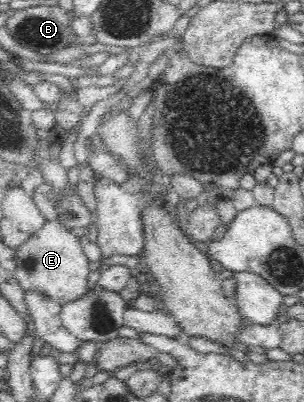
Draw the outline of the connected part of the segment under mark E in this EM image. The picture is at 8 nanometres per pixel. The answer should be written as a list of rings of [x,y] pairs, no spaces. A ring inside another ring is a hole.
[[[45,220],[40,231],[17,248],[16,280],[24,290],[41,290],[46,296],[65,303],[78,300],[90,289],[86,278],[93,269],[80,246],[80,239],[58,220]]]

